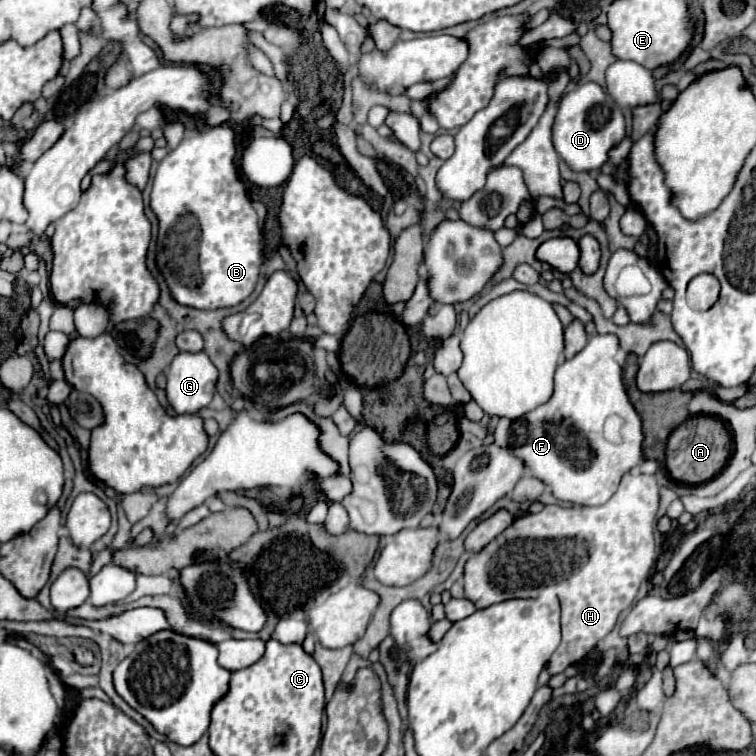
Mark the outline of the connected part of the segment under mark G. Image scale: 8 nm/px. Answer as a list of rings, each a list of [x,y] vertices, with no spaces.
[[[204,351],[178,353],[168,369],[166,397],[178,415],[208,407],[216,391],[218,369]]]

